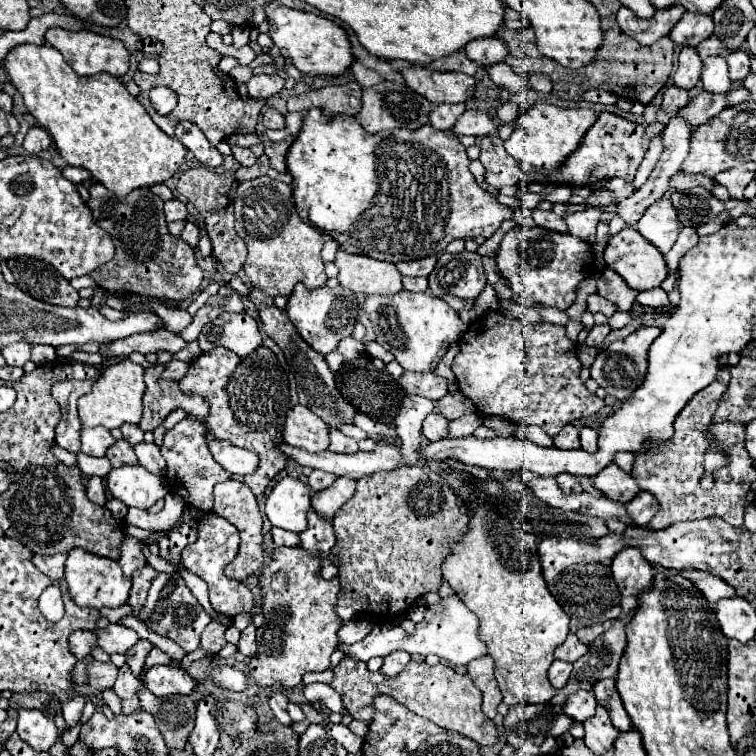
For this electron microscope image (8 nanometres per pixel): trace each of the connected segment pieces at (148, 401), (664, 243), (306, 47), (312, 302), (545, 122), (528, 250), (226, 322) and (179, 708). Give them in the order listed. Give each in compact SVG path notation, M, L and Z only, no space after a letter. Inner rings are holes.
M154 364L144 370L144 382L146 382L146 392L142 398L144 416L138 426L144 432L154 432L164 422L164 418L178 408L186 410L190 416L206 418L210 404L200 396L184 394L178 382L174 380L160 380L162 372L164 364Z
M662 198L656 204L652 204L644 212L640 222L636 224L636 230L650 244L654 244L664 256L674 246L674 242L680 234L680 228L682 228L682 224L680 224L676 210L672 208L672 202L668 198Z
M268 4L266 8L268 22L270 22L270 38L274 40L274 46L280 50L286 50L286 56L292 60L292 64L308 76L342 76L350 70L354 56L350 50L350 40L346 32L334 24L332 20L326 20L318 14L292 10L280 4Z
M296 284L294 292L290 294L286 312L290 322L296 326L298 334L304 338L308 346L312 346L320 354L330 354L332 350L336 350L342 338L352 334L360 308L358 308L354 292L348 292L342 286L338 288L320 286L316 290L306 290L304 284Z
M536 102L528 112L521 113L516 120L512 136L504 142L506 152L534 168L560 170L568 156L582 144L582 138L596 122L596 114L590 108L558 108L546 102Z
M514 226L504 234L496 252L496 264L500 276L512 290L514 302L522 306L552 306L566 310L574 304L578 284L594 272L594 256L588 242L570 234L556 234L544 228L524 230Z
M224 312L212 324L206 324L198 336L202 352L224 346L238 356L248 356L262 344L258 324L246 312L228 314Z
M140 688L138 698L140 698L140 706L146 712L152 712L152 716L156 718L158 730L160 730L166 746L170 750L186 748L186 742L194 728L194 718L196 718L194 700L190 696L186 696L186 704L184 702L166 704L162 698L156 698L146 688Z

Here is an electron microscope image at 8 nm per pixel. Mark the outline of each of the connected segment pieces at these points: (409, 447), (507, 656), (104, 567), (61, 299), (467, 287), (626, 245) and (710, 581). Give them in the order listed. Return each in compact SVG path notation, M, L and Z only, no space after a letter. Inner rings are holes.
M404 396L398 416L394 420L396 432L400 436L402 466L418 464L418 450L422 442L422 422L434 410L434 404L420 396Z
M492 508L468 514L470 532L444 560L444 580L466 608L478 616L480 640L494 660L494 678L504 694L504 702L508 706L550 704L556 690L548 680L548 669L555 660L554 650L570 634L570 620L546 588L536 556L536 536L512 528Z
M76 548L68 552L66 560L66 582L68 582L68 594L74 604L78 606L90 606L90 608L118 608L128 602L130 594L130 578L124 576L120 564L110 558L92 556L90 552L82 552L82 548Z
M20 256L20 258L8 258L6 264L16 278L16 286L24 288L28 296L34 296L36 300L56 304L56 306L78 304L78 298L80 298L78 292L48 262Z
M462 250L458 254L442 254L436 268L428 276L428 288L432 296L442 298L444 294L460 300L476 300L486 286L486 274L482 256L478 252Z
M632 226L608 240L604 260L638 292L660 286L668 276L664 256L660 256L660 252L656 252L656 248L652 248Z
M684 570L680 572L684 578L688 578L696 590L710 602L716 604L718 600L724 598L734 598L736 590L730 584L724 584L724 580L720 580L718 576L712 576L708 572L700 572L700 570Z

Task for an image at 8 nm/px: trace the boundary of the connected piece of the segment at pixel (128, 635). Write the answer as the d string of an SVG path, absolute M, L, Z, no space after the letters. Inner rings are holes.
M110 624L106 628L96 628L94 634L98 636L98 648L108 654L124 654L138 642L138 634L132 628L124 628L118 624Z

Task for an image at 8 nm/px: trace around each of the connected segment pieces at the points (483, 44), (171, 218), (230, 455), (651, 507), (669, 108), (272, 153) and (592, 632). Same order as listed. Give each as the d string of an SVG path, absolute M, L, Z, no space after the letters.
M492 36L488 40L472 40L470 44L466 44L464 52L468 60L476 62L482 68L488 68L502 62L508 56L508 46L500 38Z
M172 198L172 200L164 202L164 214L166 214L168 222L176 222L176 220L184 220L188 216L188 210L182 200Z
M206 436L206 440L208 440L214 460L224 470L232 472L234 476L248 476L248 474L256 472L256 468L258 468L256 454L252 454L244 448L236 448L228 440L218 440L216 436Z
M640 492L640 496L636 496L636 500L632 500L632 504L624 504L624 506L626 506L628 514L632 516L632 520L636 520L636 524L640 524L640 526L646 526L660 508L654 494L650 494L650 492Z
M666 88L666 92L664 92L664 100L662 100L662 110L666 112L666 114L670 114L670 116L674 116L680 108L684 108L686 104L690 102L690 96L688 96L688 92L684 92L682 88Z
M292 138L290 140L282 140L282 142L270 142L270 140L262 140L262 146L264 146L264 154L270 158L270 166L278 172L286 172L286 152L288 152L288 146L292 144Z
M594 624L594 626L580 628L580 630L576 632L576 636L578 636L584 644L590 644L590 642L594 642L602 632L604 632L604 626L602 626L602 624Z

